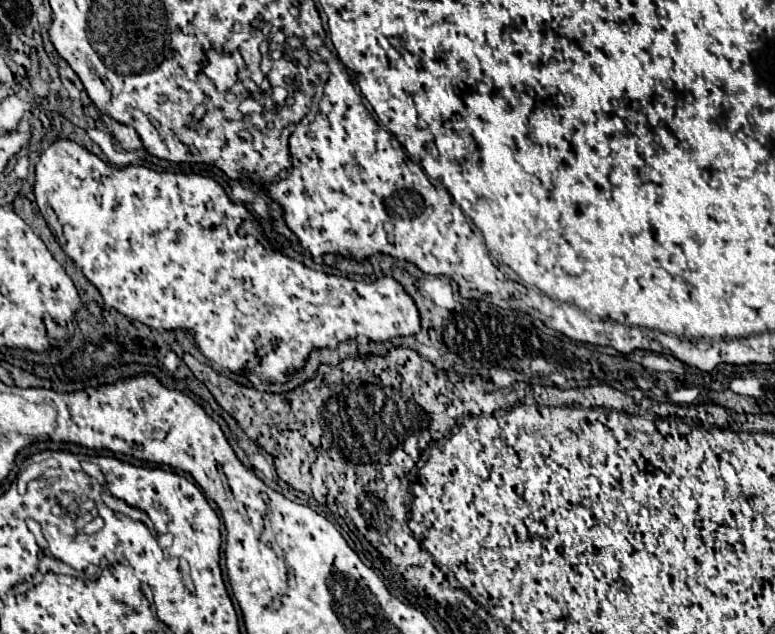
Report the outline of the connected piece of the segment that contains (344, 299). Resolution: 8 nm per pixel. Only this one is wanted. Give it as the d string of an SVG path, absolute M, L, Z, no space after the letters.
M60 138L60 140L52 142L52 146L48 146L40 154L40 160L34 166L34 186L32 186L32 190L34 190L34 196L36 196L36 204L40 206L50 230L58 238L62 250L82 268L84 276L96 286L96 290L100 292L106 306L118 310L120 314L124 314L132 320L142 322L142 324L146 324L148 328L154 328L154 330L188 330L188 332L192 332L196 348L210 362L218 364L222 370L230 370L234 374L248 370L248 372L254 372L260 380L266 380L270 384L284 384L284 382L288 382L290 374L300 372L304 368L306 358L310 356L312 350L336 348L340 342L356 340L358 336L366 336L370 342L382 344L382 342L390 342L398 336L414 336L422 328L420 310L416 308L416 302L400 286L400 282L396 282L392 276L382 276L382 278L378 278L370 284L366 284L362 280L342 278L342 276L328 276L324 272L318 272L318 270L304 266L302 262L298 262L290 256L284 256L284 254L272 250L272 246L264 238L262 228L252 218L248 208L244 204L234 204L228 198L226 190L214 178L198 176L198 174L170 174L170 172L158 174L158 172L144 168L144 166L114 168L114 166L102 162L96 154L82 148L80 144Z

